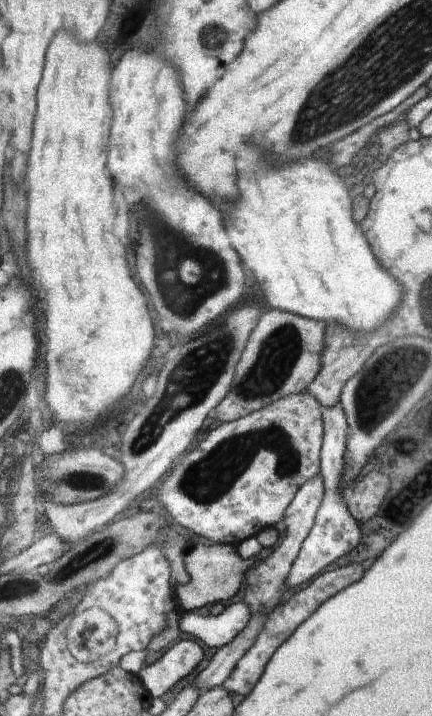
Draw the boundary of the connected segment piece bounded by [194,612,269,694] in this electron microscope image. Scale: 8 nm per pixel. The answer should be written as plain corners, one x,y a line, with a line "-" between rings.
260,612
256,616
251,616
250,622
236,635
236,638
214,653
208,666
194,680
200,688
200,694
207,689
223,686
224,681
236,668
238,660
256,642
256,636
262,630
268,614
269,612

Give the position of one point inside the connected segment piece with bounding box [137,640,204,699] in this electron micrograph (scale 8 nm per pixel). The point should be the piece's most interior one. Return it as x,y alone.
181,659

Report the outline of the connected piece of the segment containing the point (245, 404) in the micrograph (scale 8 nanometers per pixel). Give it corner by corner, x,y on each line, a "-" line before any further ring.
286,310
264,312
236,364
230,390
226,398
213,408
212,416
222,423
238,420
288,394
306,391
320,372
322,350
326,346
324,326
326,324
322,320
314,322

